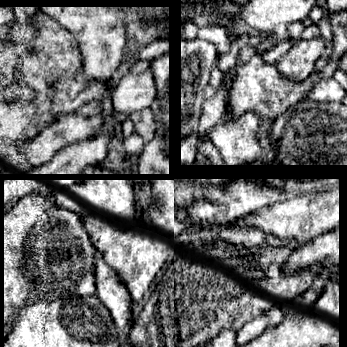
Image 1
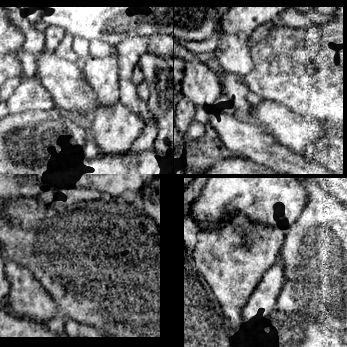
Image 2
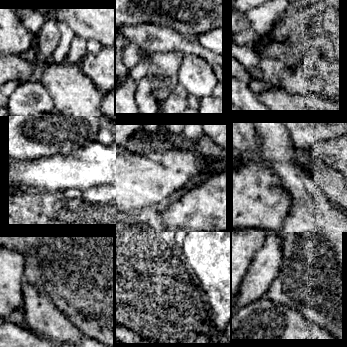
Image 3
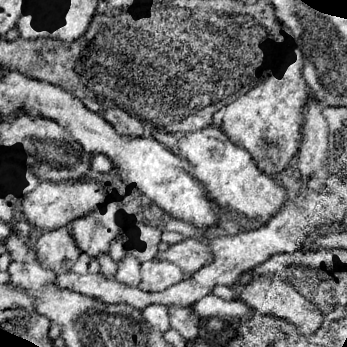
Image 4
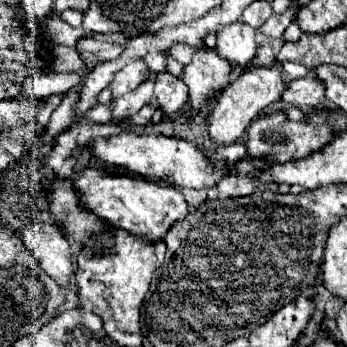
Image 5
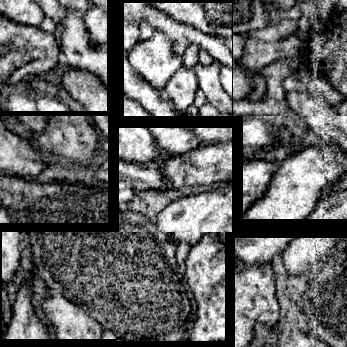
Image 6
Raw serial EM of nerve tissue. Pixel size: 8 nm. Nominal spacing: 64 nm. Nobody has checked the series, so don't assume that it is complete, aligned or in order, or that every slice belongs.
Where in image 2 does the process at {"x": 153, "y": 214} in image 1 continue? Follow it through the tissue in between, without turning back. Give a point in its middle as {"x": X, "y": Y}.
{"x": 164, "y": 75}

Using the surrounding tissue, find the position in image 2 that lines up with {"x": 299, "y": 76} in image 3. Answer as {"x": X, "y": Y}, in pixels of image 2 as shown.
{"x": 303, "y": 89}

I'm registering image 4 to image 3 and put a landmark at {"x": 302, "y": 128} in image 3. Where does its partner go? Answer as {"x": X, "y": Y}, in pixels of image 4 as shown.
{"x": 261, "y": 281}

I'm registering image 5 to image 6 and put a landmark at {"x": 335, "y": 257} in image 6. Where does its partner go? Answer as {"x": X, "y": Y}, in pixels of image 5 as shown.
{"x": 14, "y": 250}

